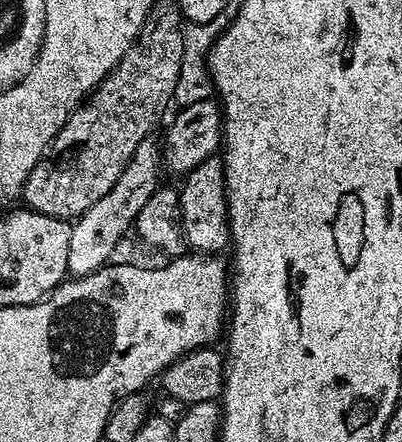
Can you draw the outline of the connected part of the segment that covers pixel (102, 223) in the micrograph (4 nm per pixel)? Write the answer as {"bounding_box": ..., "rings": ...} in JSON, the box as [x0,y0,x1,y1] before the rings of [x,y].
{"bounding_box":[68,136,163,277],"rings":[[[146,136],[137,146],[120,180],[73,222],[70,230],[68,247],[68,273],[74,277],[91,275],[105,266],[112,258],[112,253],[126,231],[133,228],[141,209],[152,193],[160,186],[160,171],[163,168],[163,154],[153,136]]]}

